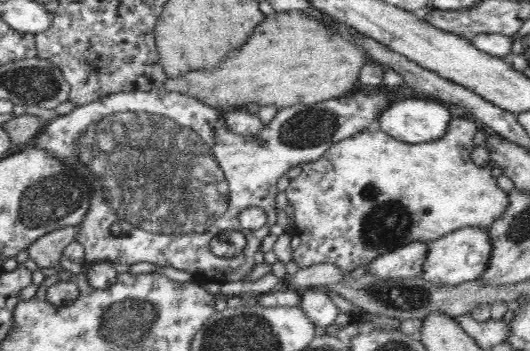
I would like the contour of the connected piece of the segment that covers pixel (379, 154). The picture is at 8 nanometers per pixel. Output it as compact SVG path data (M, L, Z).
M469 116L458 117L450 121L446 135L432 141L413 144L394 139L387 133L374 127L331 145L328 151L316 161L302 164L301 173L294 179L290 179L289 185L285 190L287 200L294 209L293 221L295 221L296 234L301 237L300 245L293 251L293 261L299 268L332 262L338 265L340 269L354 271L354 269L358 269L362 265L368 265L378 256L400 249L400 247L414 243L414 241L433 242L435 239L448 235L448 233L452 233L456 229L466 227L489 229L496 219L500 219L504 215L504 210L508 207L509 192L498 185L497 179L492 176L492 167L490 165L476 165L470 156L475 147L474 135L480 128L481 126Z

